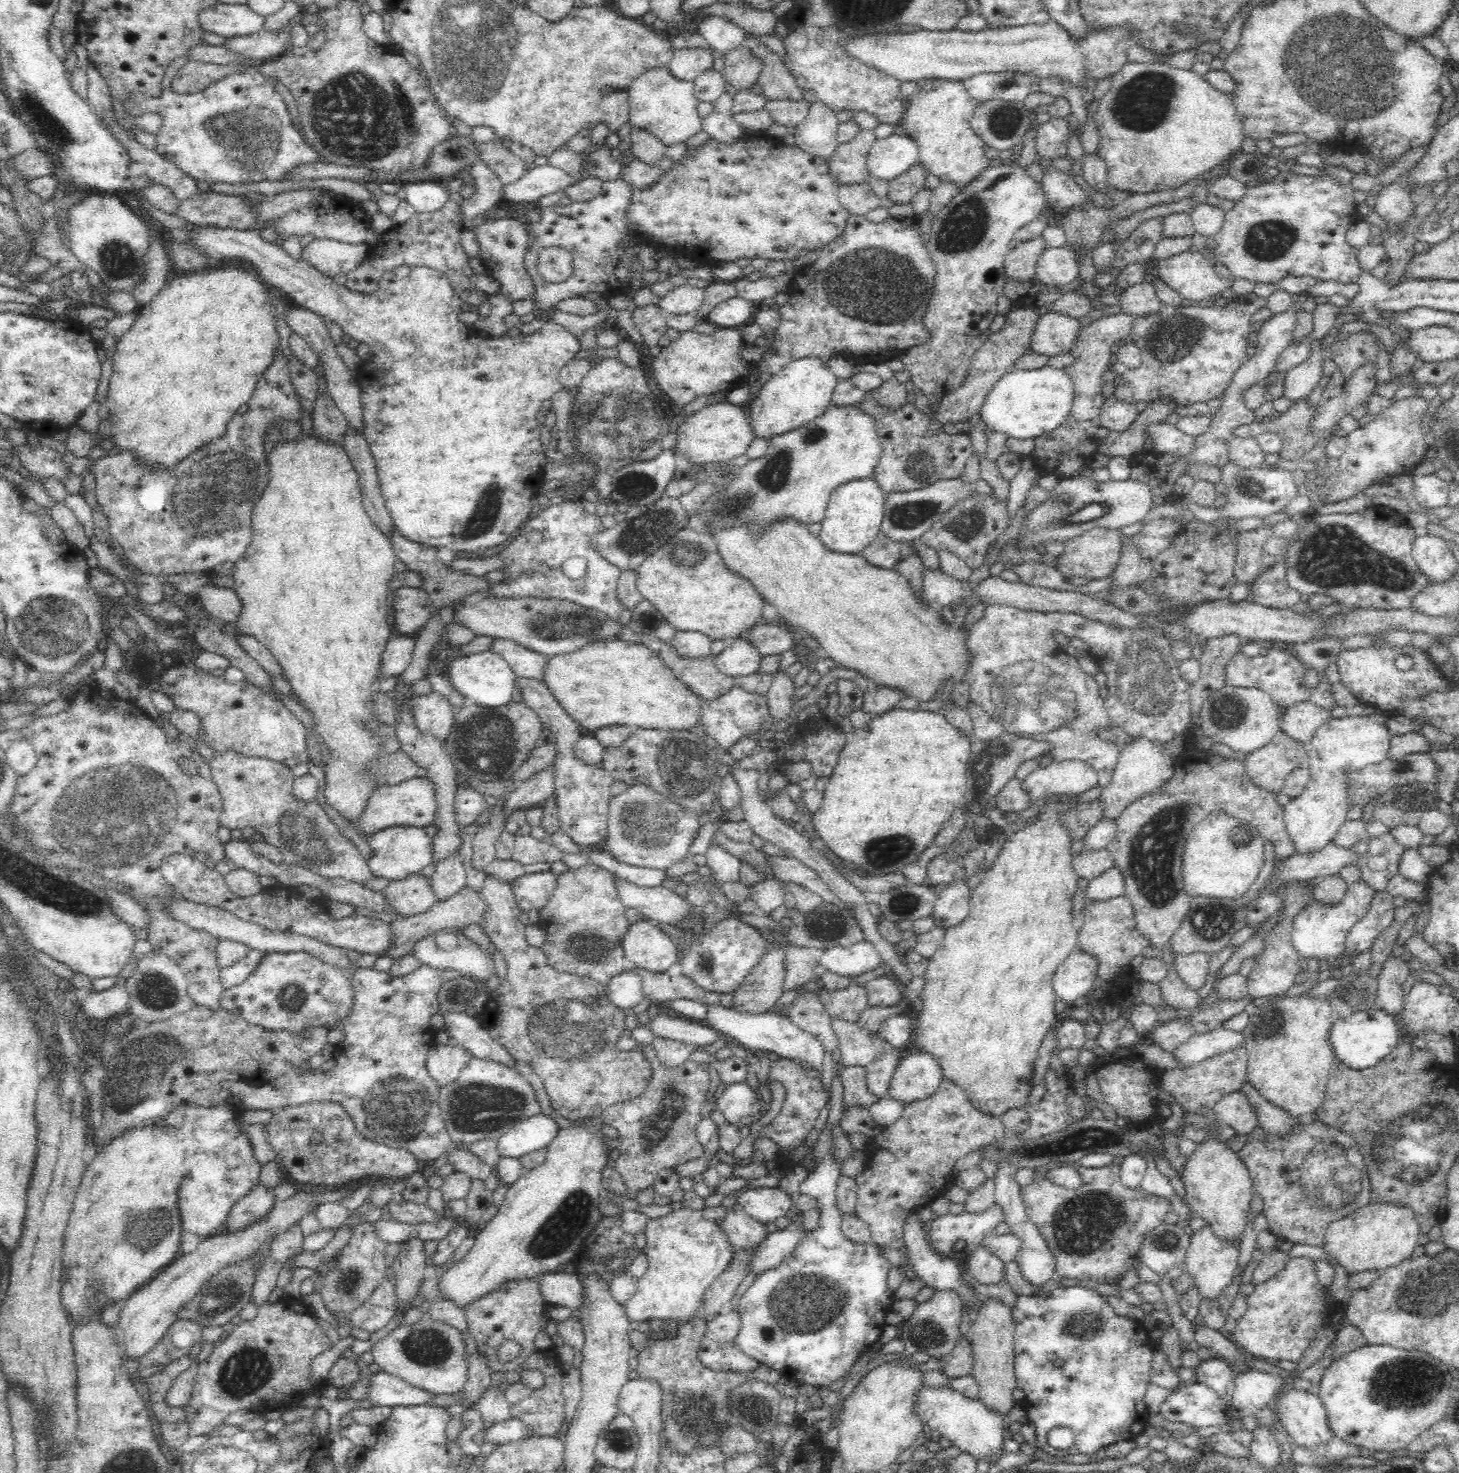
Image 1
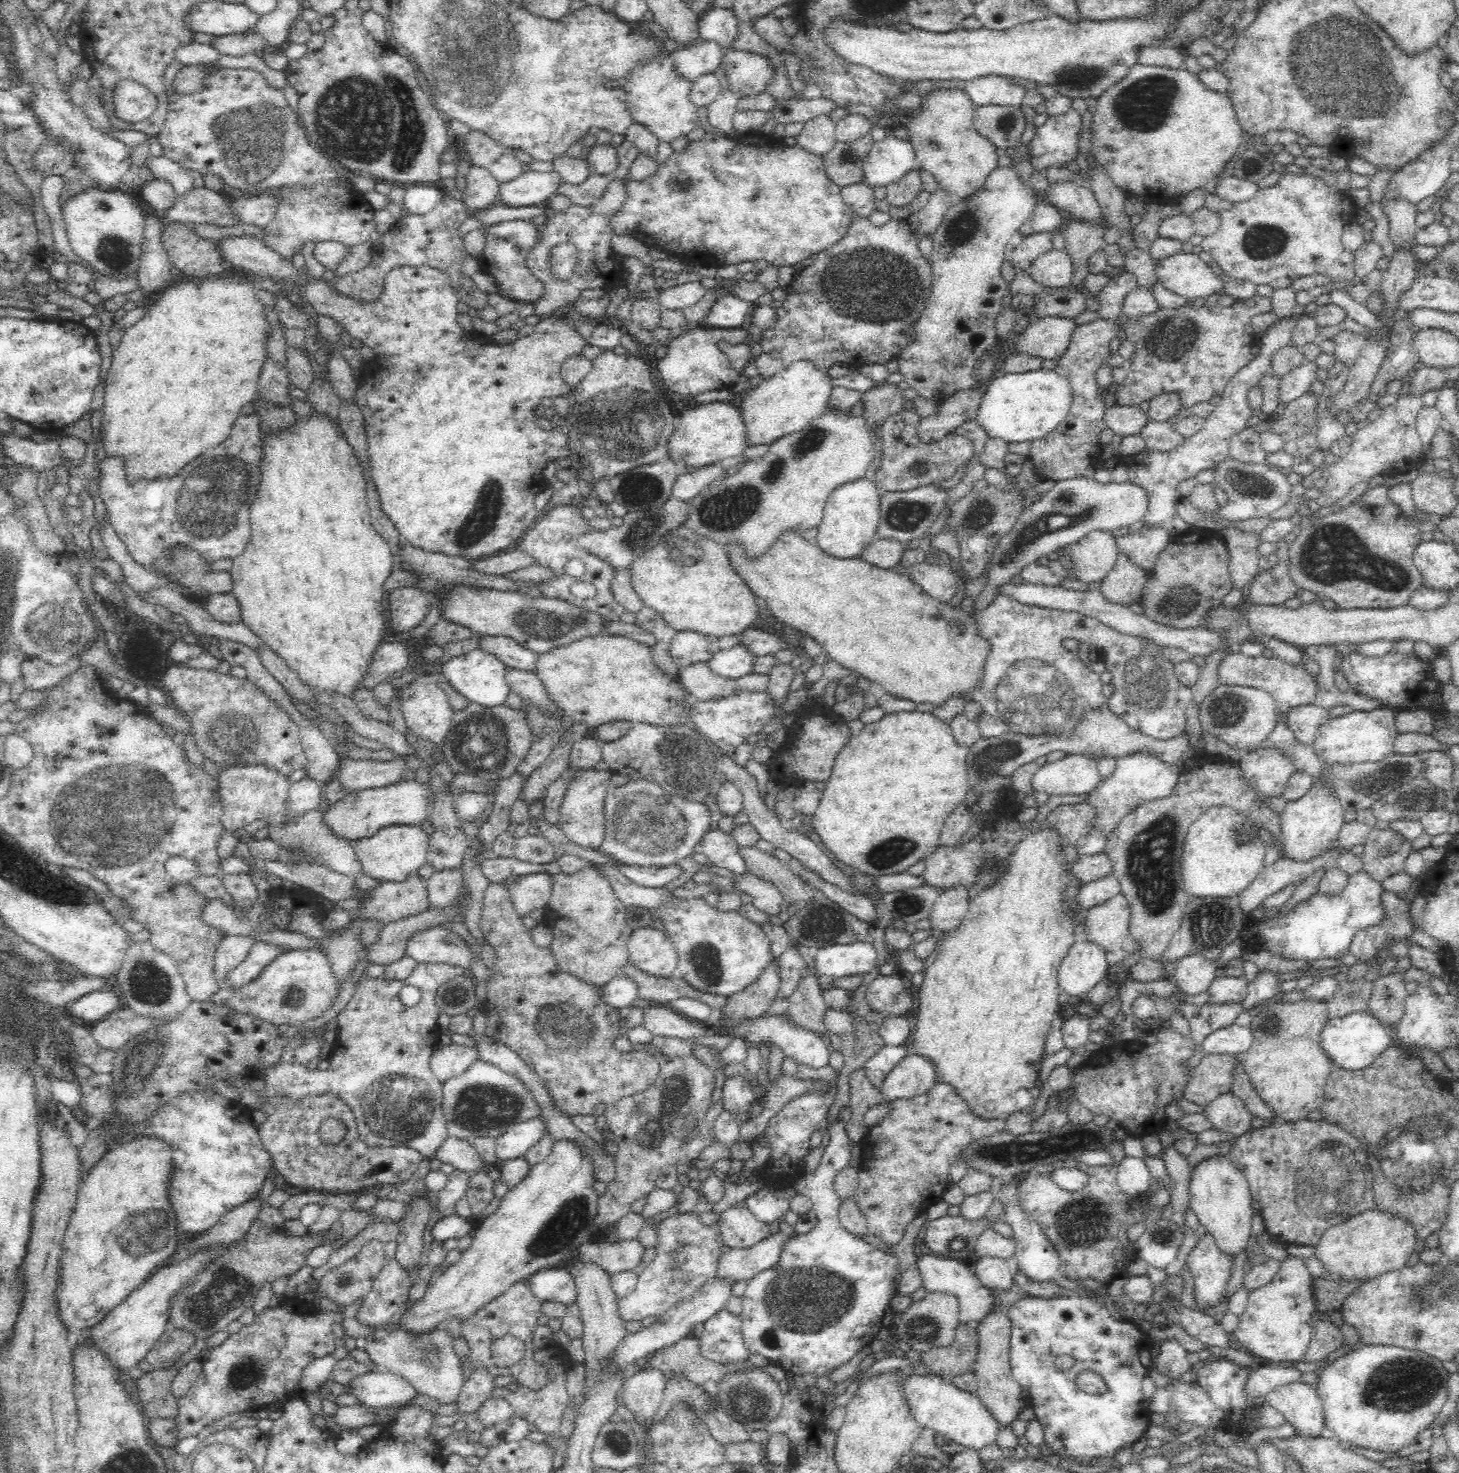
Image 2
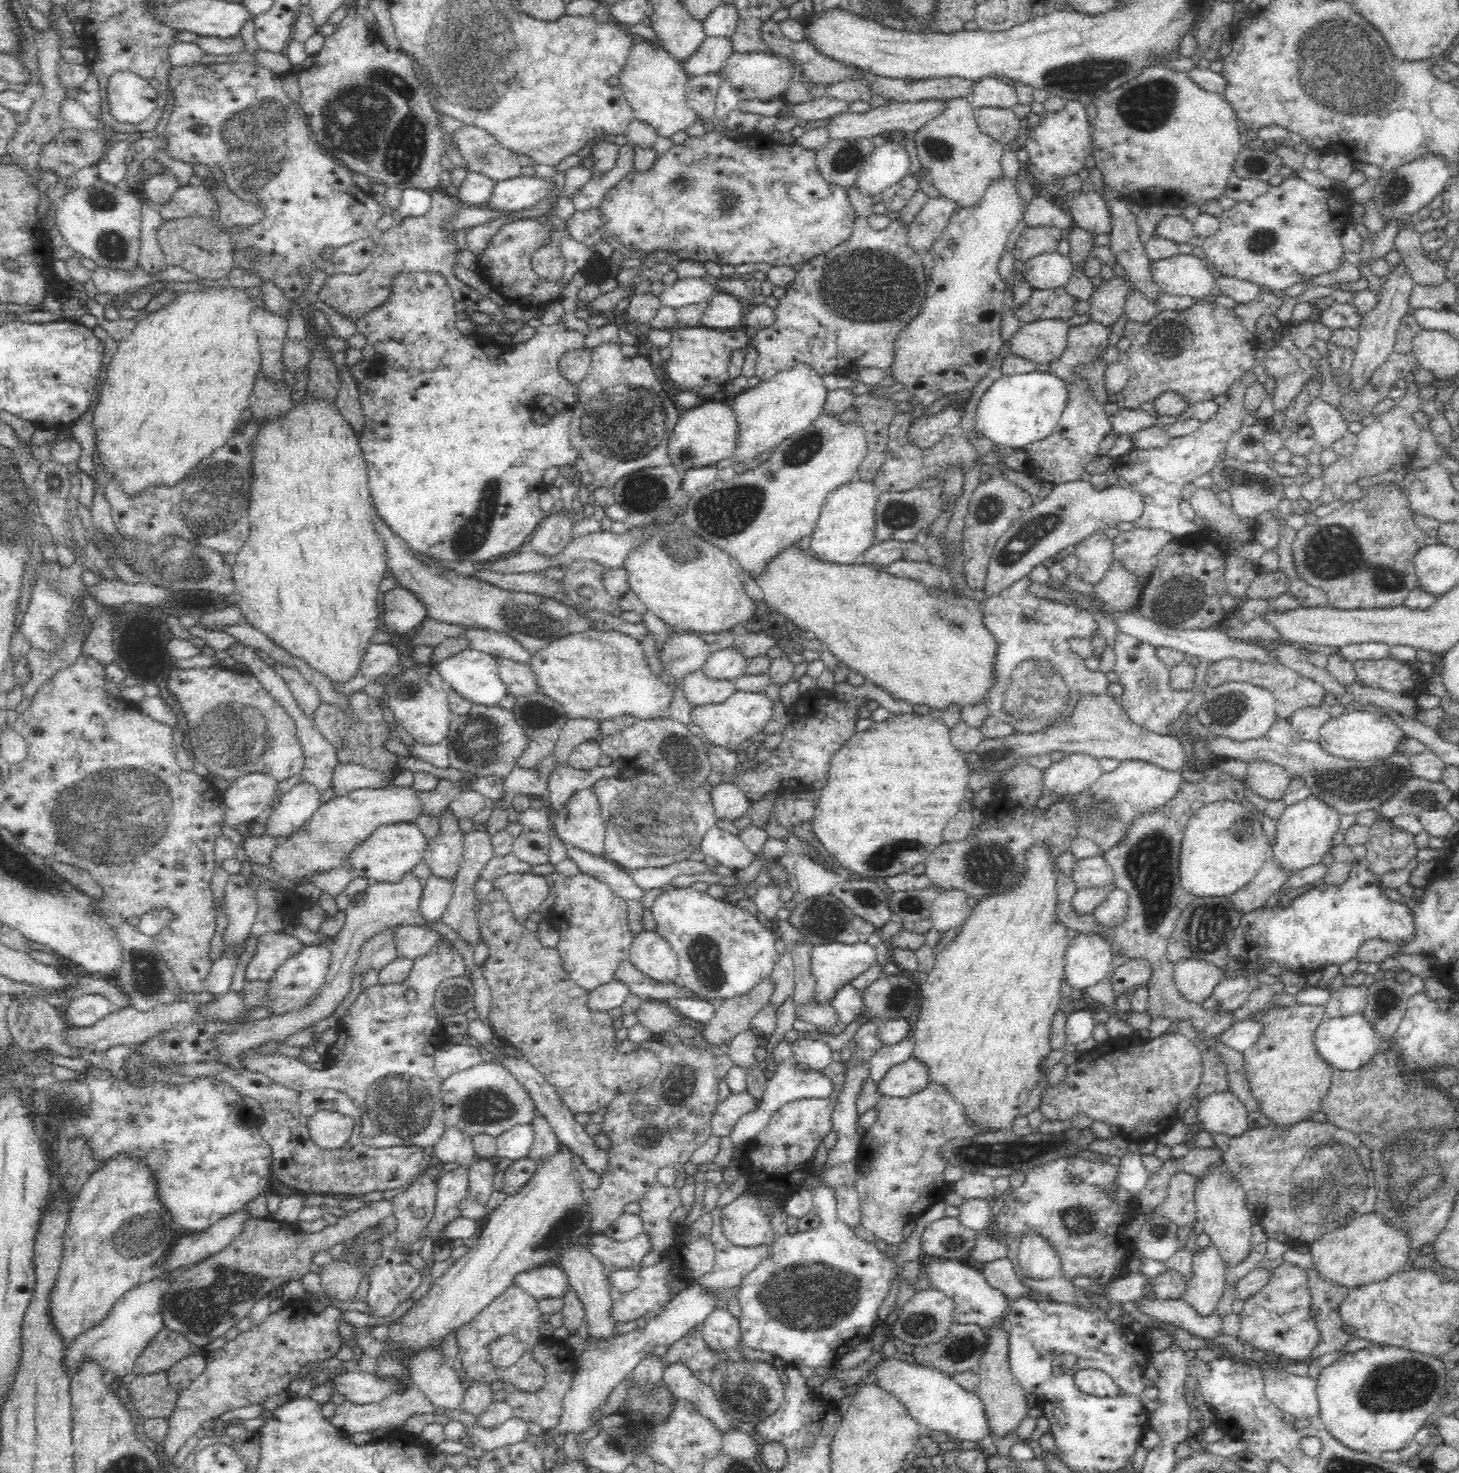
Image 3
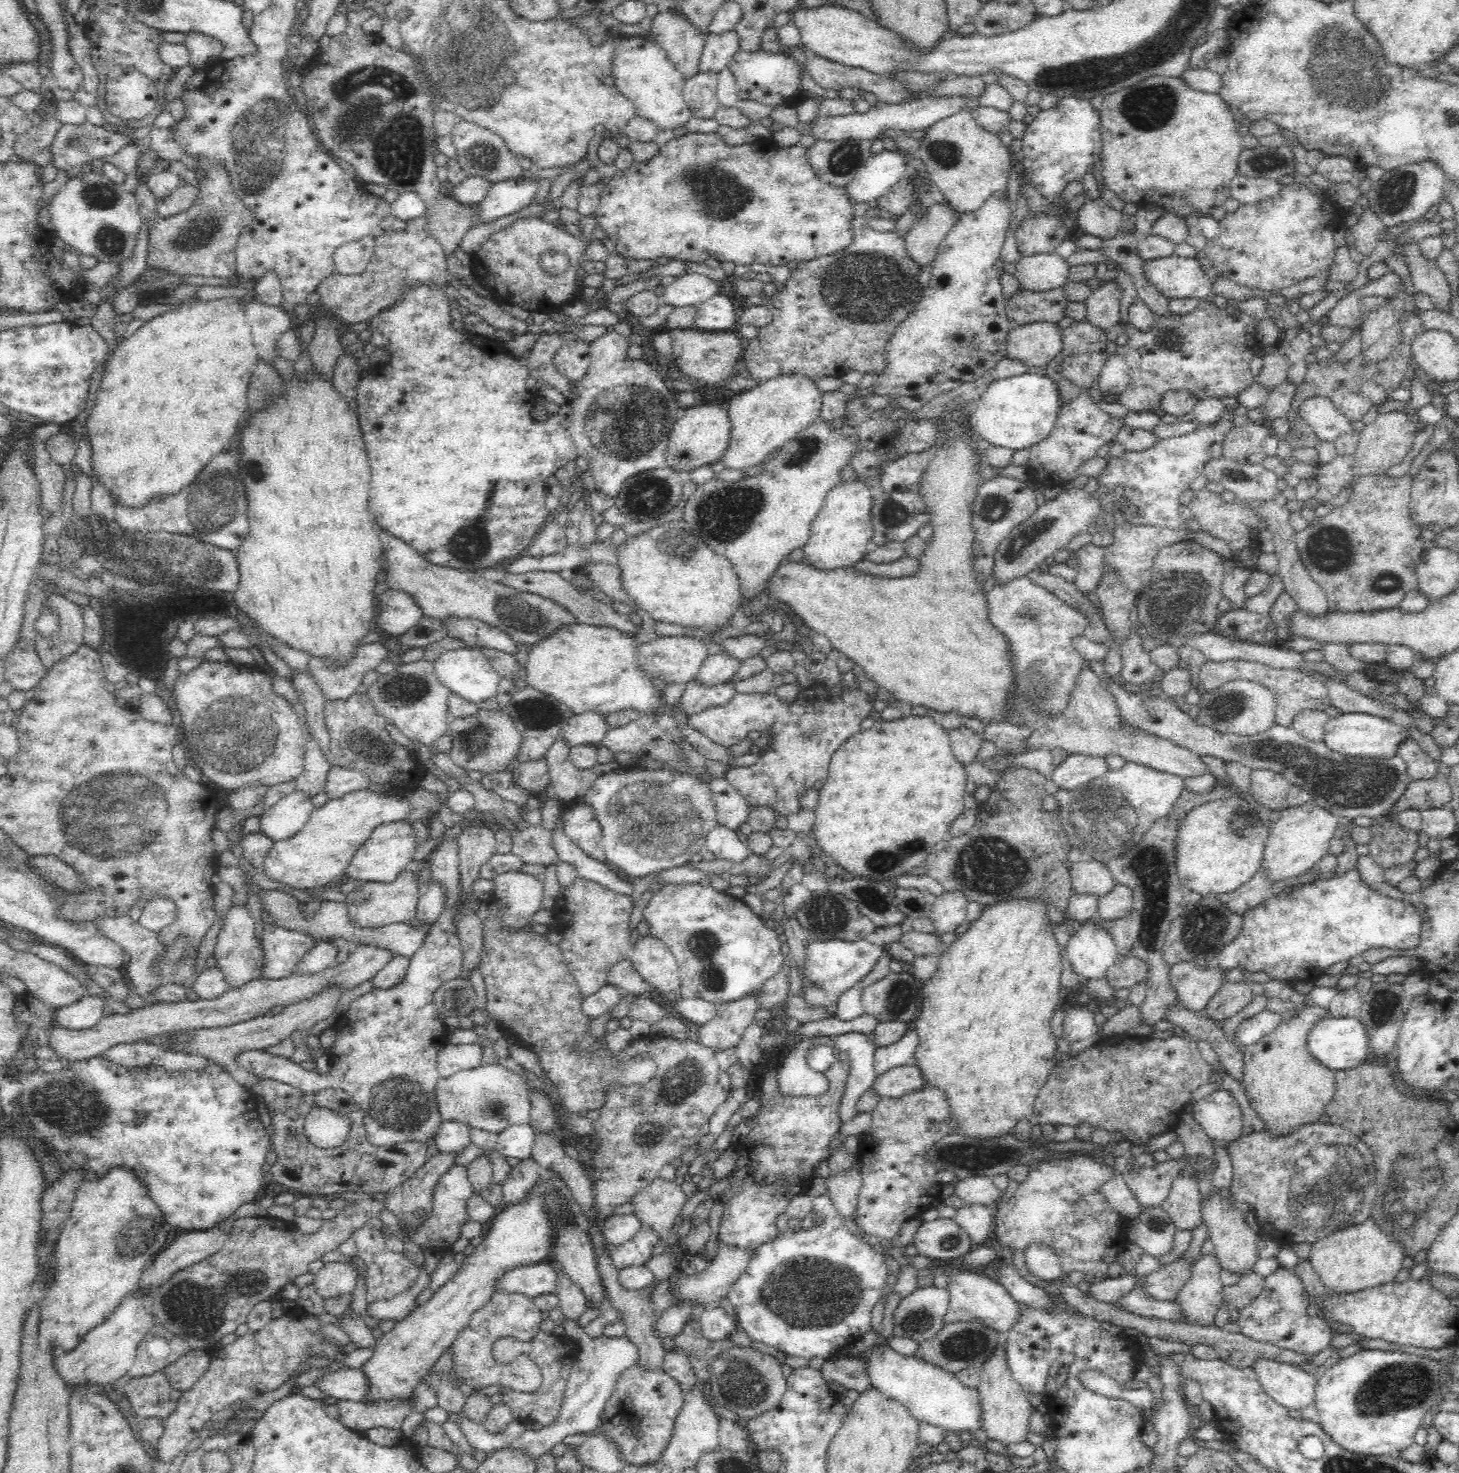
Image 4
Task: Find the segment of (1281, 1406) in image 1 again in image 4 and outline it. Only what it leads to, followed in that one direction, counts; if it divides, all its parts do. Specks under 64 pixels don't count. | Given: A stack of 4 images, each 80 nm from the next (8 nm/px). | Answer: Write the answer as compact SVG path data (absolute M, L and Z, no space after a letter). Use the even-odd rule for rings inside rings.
M1260 1359L1253 1364L1263 1391L1286 1411L1303 1412L1315 1402L1317 1376L1293 1364Z

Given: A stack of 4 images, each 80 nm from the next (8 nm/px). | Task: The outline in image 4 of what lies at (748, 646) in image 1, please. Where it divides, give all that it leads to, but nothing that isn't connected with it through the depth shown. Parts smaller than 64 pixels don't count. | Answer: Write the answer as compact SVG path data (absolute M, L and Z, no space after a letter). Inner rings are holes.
M723 650L709 654L695 677L699 678L699 681L706 686L716 686L716 684L734 680L740 665L740 660Z

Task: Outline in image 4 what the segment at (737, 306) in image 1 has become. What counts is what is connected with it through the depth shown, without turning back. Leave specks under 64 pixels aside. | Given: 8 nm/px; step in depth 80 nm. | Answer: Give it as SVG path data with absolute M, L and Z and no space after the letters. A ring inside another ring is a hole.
M716 293L697 304L694 327L706 331L733 330L739 324L738 310L732 303L732 294Z

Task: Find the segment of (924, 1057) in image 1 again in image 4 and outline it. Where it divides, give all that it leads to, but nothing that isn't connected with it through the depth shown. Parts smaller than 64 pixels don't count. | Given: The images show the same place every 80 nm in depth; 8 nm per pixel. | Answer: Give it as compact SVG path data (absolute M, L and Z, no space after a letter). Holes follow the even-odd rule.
M911 1062L882 1074L873 1086L881 1097L900 1098L924 1089L926 1083L922 1077L922 1069L915 1062Z

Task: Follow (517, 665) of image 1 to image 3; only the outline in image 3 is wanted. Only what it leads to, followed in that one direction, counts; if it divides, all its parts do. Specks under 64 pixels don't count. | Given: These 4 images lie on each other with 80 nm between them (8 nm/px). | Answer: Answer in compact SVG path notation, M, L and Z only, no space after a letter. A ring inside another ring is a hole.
M465 627L463 636L470 641L472 649L485 652L494 657L502 657L522 664L529 664L531 660L531 652L510 635Z

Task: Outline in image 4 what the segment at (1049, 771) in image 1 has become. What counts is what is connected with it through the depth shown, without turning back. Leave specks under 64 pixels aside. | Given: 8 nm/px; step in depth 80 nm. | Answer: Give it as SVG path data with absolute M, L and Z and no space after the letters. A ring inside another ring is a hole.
M1067 754L1064 760L1055 766L1049 779L1058 790L1076 790L1107 771L1104 759L1103 756Z

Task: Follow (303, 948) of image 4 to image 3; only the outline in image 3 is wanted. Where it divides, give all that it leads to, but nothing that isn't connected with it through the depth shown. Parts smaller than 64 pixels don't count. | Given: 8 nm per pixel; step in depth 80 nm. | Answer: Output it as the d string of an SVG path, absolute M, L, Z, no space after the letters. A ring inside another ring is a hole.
M268 932L258 937L256 953L244 972L245 984L256 980L268 981L275 969L289 960L290 956L302 951L305 945L284 932Z

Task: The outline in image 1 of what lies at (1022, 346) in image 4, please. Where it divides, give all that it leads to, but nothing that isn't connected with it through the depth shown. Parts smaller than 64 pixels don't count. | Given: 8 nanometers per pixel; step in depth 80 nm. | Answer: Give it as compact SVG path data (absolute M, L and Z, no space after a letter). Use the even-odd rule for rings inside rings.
M1049 311L1041 314L1034 327L1029 350L1046 356L1069 352L1082 326L1077 318Z

